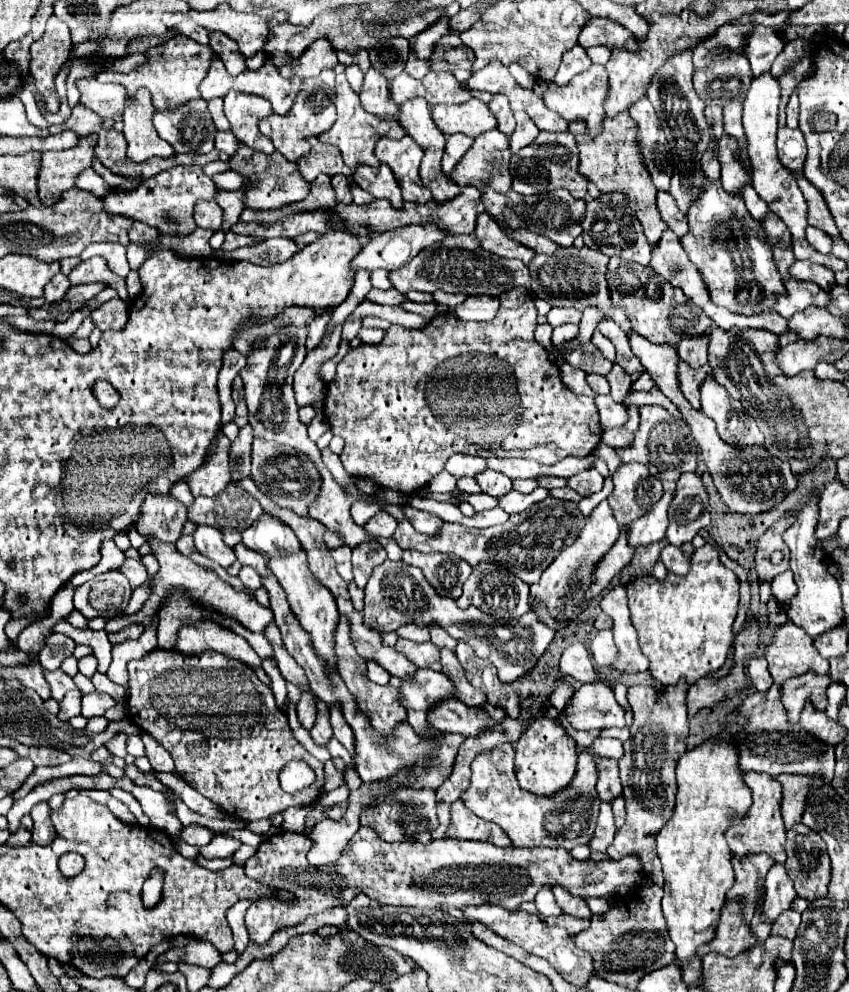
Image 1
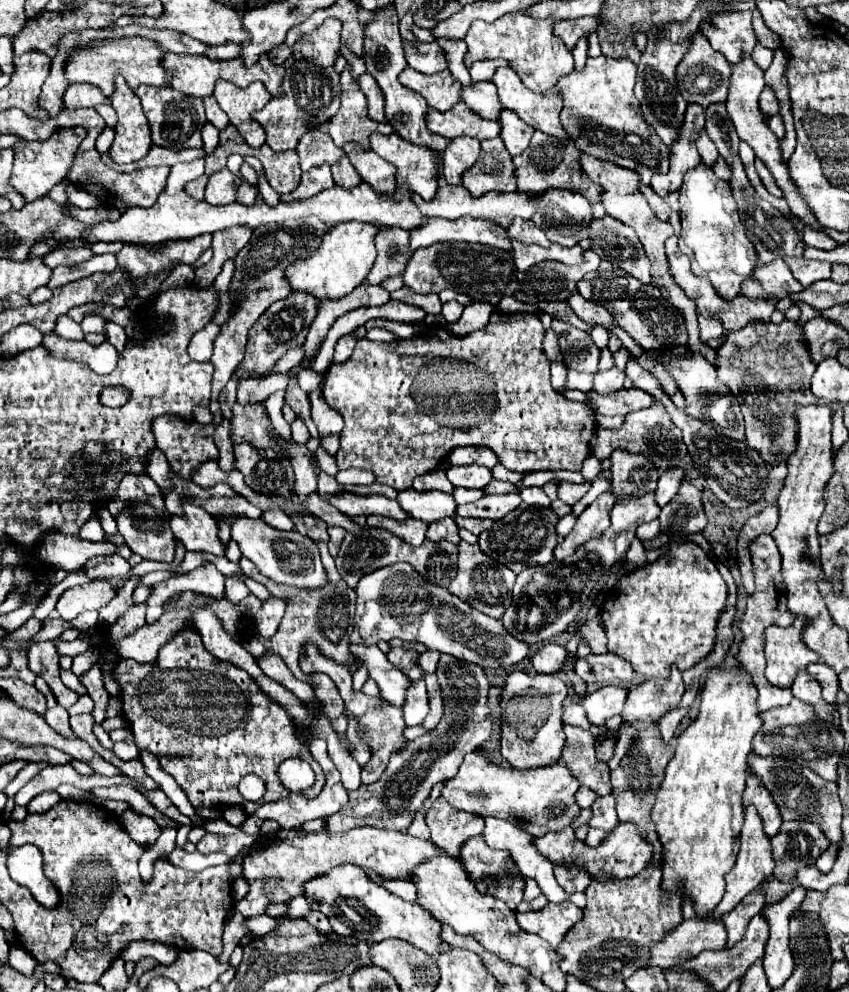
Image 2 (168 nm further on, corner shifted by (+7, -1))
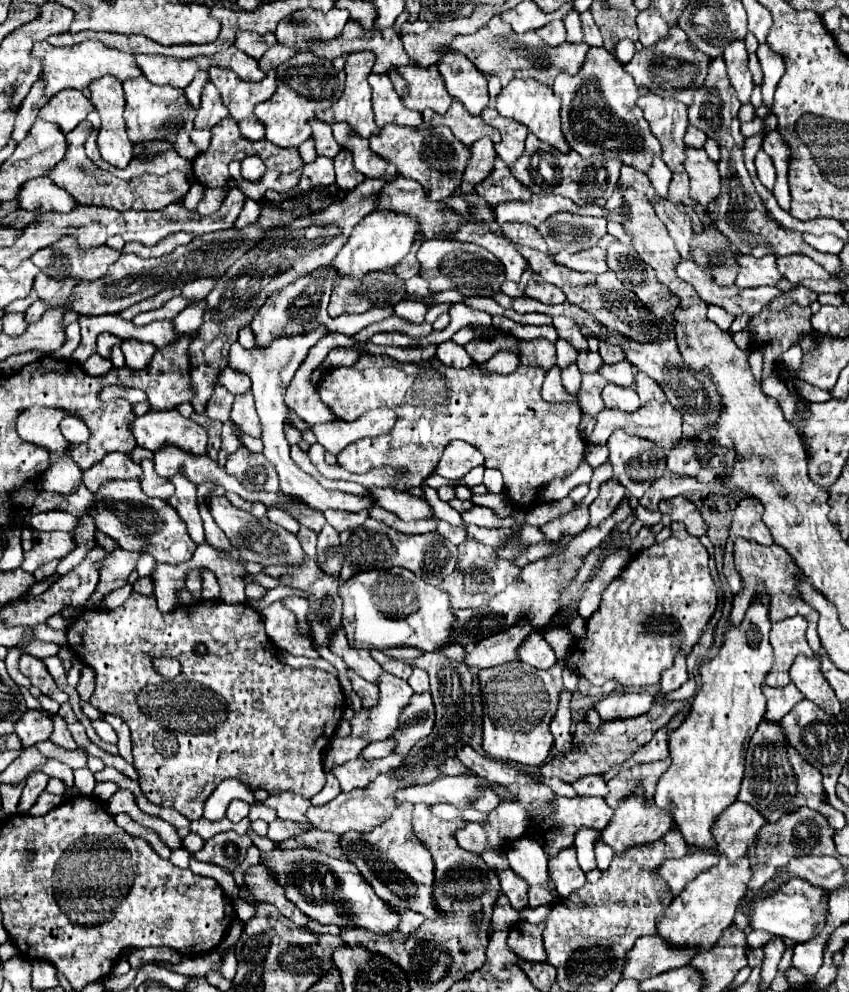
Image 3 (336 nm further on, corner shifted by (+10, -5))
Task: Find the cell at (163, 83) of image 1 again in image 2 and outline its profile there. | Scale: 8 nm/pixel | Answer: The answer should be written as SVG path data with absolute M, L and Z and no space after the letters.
M117 38L117 40L101 40L69 52L65 62L65 76L69 84L85 82L97 86L105 96L113 90L113 76L115 72L125 78L125 82L135 90L139 84L153 84L153 86L167 86L167 72L161 66L163 52L157 48L155 42L145 38Z

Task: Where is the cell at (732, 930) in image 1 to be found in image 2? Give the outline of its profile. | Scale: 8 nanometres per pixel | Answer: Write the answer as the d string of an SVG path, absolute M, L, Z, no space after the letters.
M683 920L675 932L655 944L651 944L651 960L657 968L677 966L689 958L695 958L703 950L725 948L727 932L721 920Z

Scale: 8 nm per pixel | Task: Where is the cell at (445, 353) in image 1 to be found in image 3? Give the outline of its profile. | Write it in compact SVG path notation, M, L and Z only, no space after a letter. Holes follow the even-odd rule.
M496 334L490 340L474 338L466 344L472 364L464 370L456 370L456 380L440 368L414 376L414 364L402 364L388 356L372 354L364 354L348 368L326 372L318 392L336 418L352 422L364 412L382 406L396 410L396 414L400 412L396 428L392 428L384 438L378 436L352 442L338 454L338 464L356 474L364 474L378 466L398 468L402 476L394 488L406 492L412 486L420 486L436 470L444 448L452 440L464 440L486 456L486 468L502 472L504 488L510 492L512 504L522 510L530 508L540 488L544 488L552 478L572 474L580 466L586 442L578 428L582 418L580 406L544 402L540 388L546 372L540 366L522 362L520 342L522 340L510 334ZM502 350L510 350L520 358L518 368L512 374L496 374L478 368Z

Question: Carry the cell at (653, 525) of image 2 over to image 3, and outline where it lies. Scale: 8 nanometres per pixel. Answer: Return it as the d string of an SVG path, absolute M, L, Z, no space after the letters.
M632 500L632 508L636 508L636 512L638 512L638 520L640 520L644 526L648 526L648 528L654 526L654 524L658 524L660 518L662 518L660 512L650 512L650 510L642 508L636 500Z

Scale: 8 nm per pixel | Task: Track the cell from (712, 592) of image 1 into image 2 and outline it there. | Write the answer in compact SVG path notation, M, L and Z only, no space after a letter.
M675 536L669 540L669 552L665 556L659 556L653 564L621 574L617 584L607 592L607 598L603 600L599 610L607 634L607 650L627 660L637 674L643 674L647 678L667 678L673 664L677 664L677 668L685 672L713 650L715 628L719 612L725 606L725 598L727 584L723 582L707 552L699 544L695 548L695 542Z

